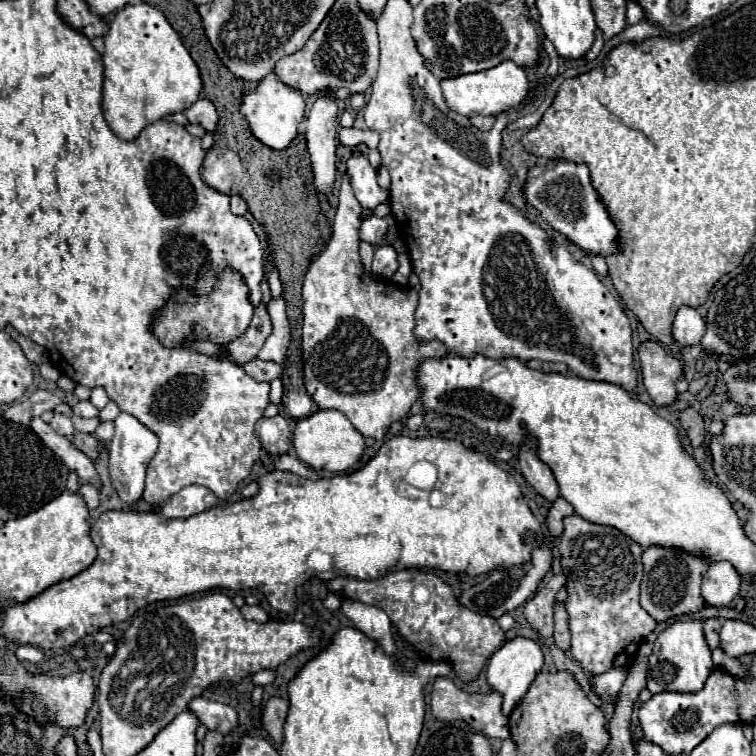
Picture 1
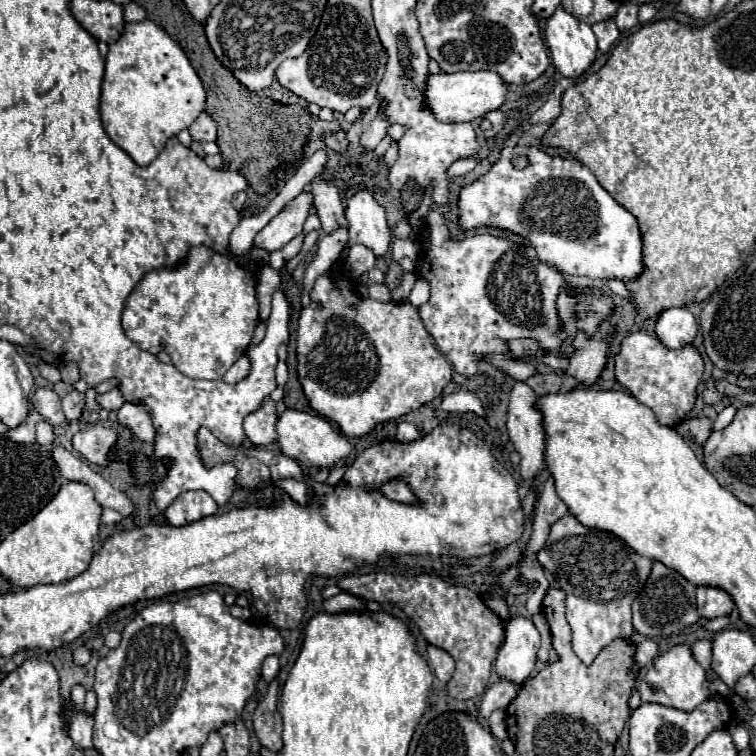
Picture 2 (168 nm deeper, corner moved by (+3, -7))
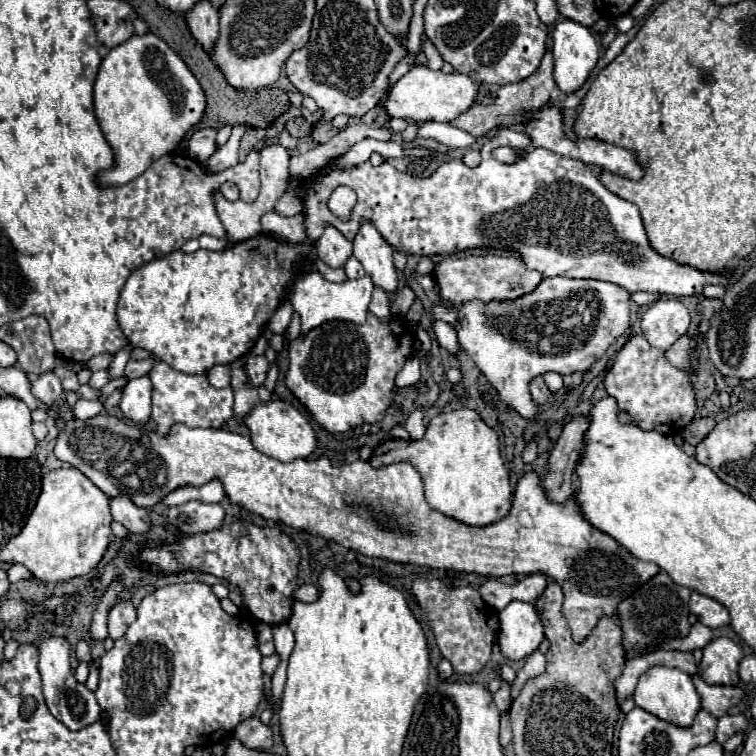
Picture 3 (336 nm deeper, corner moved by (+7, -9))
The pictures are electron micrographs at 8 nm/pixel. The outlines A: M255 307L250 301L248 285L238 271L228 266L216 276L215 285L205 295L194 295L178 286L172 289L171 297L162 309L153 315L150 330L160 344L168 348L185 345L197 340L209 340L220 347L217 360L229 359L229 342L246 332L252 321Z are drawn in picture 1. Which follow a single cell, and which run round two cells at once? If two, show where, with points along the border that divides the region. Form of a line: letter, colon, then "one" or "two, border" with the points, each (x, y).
A: one

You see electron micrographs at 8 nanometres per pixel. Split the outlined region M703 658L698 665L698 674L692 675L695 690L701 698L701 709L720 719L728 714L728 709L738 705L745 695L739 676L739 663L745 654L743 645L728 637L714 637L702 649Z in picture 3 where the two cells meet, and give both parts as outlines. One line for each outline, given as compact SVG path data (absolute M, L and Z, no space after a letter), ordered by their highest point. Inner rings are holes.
M714 637L702 649L703 658L698 665L698 674L709 685L741 685L739 663L745 654L743 645L728 637Z
M699 674L692 675L695 690L701 698L701 709L720 719L728 714L728 709L738 705L745 695L743 685L709 685Z

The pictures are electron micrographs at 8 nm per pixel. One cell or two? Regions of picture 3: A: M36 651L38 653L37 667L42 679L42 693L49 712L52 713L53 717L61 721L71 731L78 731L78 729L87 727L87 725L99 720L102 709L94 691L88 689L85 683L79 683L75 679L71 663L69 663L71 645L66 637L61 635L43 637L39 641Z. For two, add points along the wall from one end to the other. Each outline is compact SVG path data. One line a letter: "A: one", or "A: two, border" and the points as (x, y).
A: one

